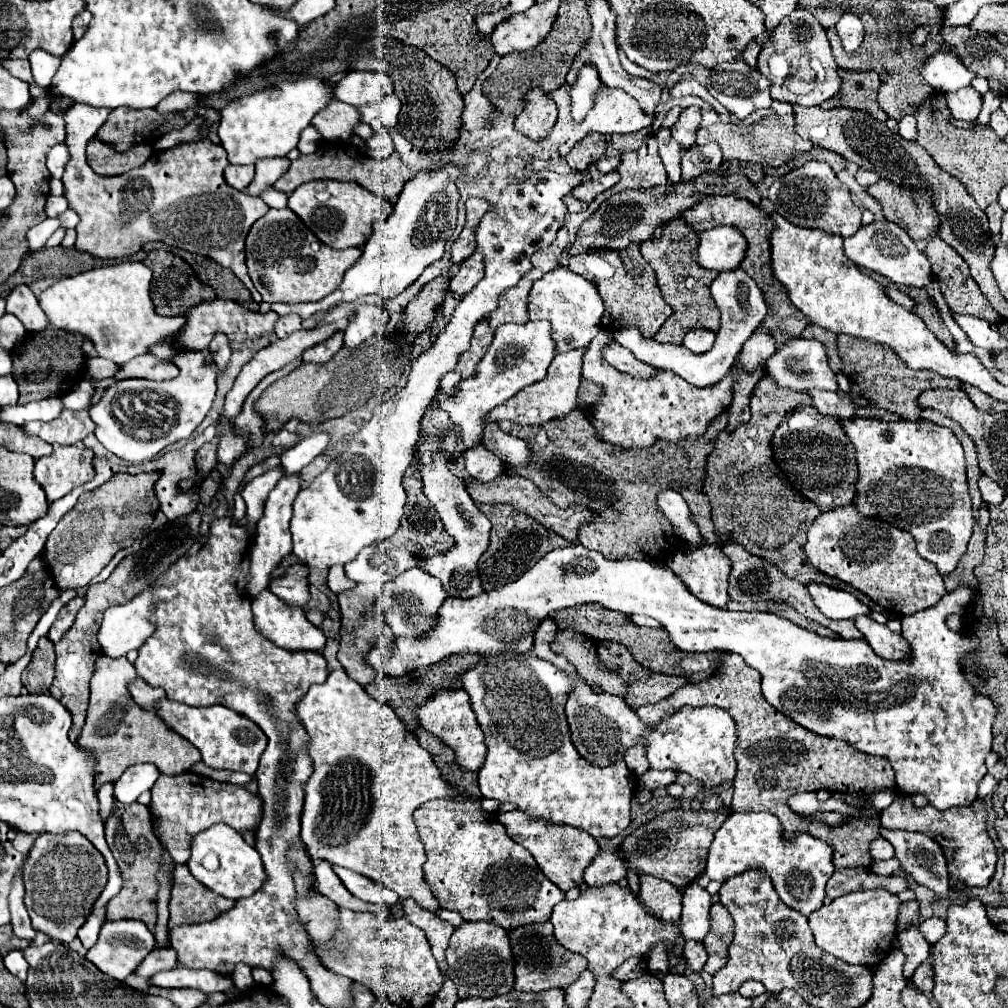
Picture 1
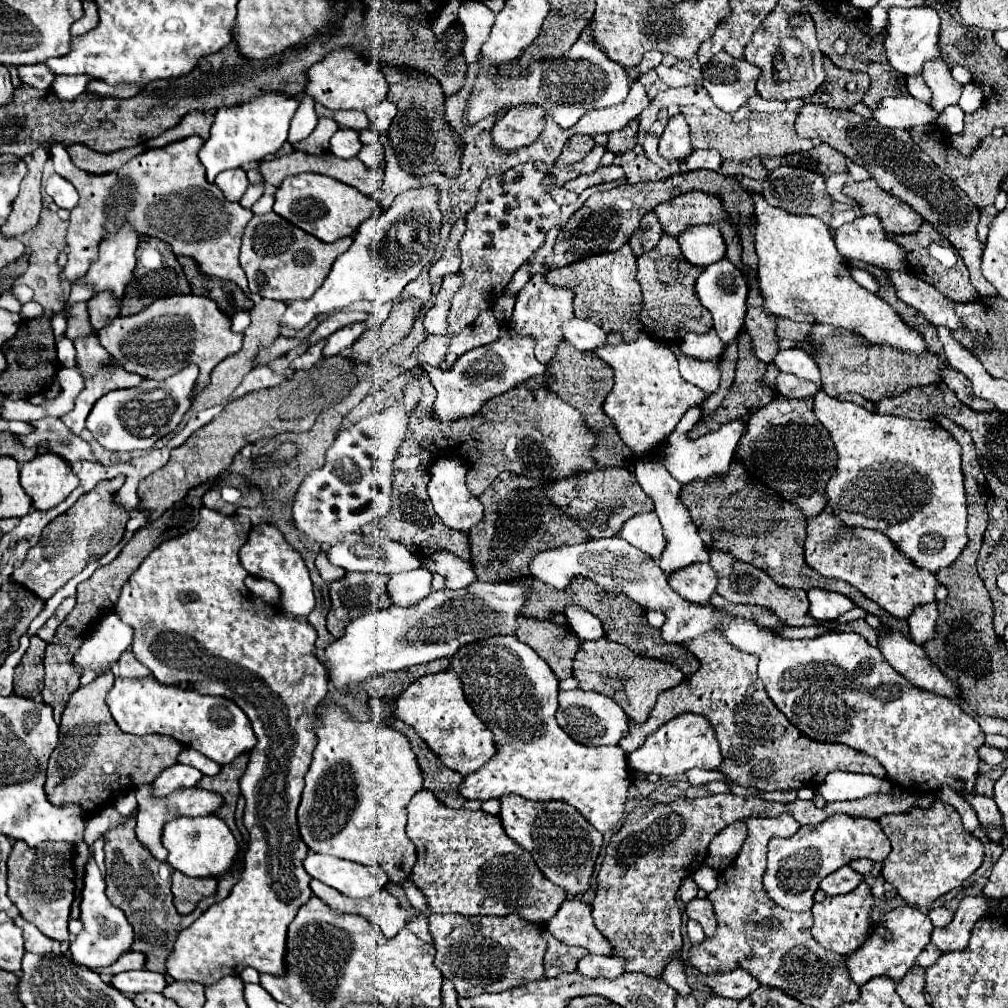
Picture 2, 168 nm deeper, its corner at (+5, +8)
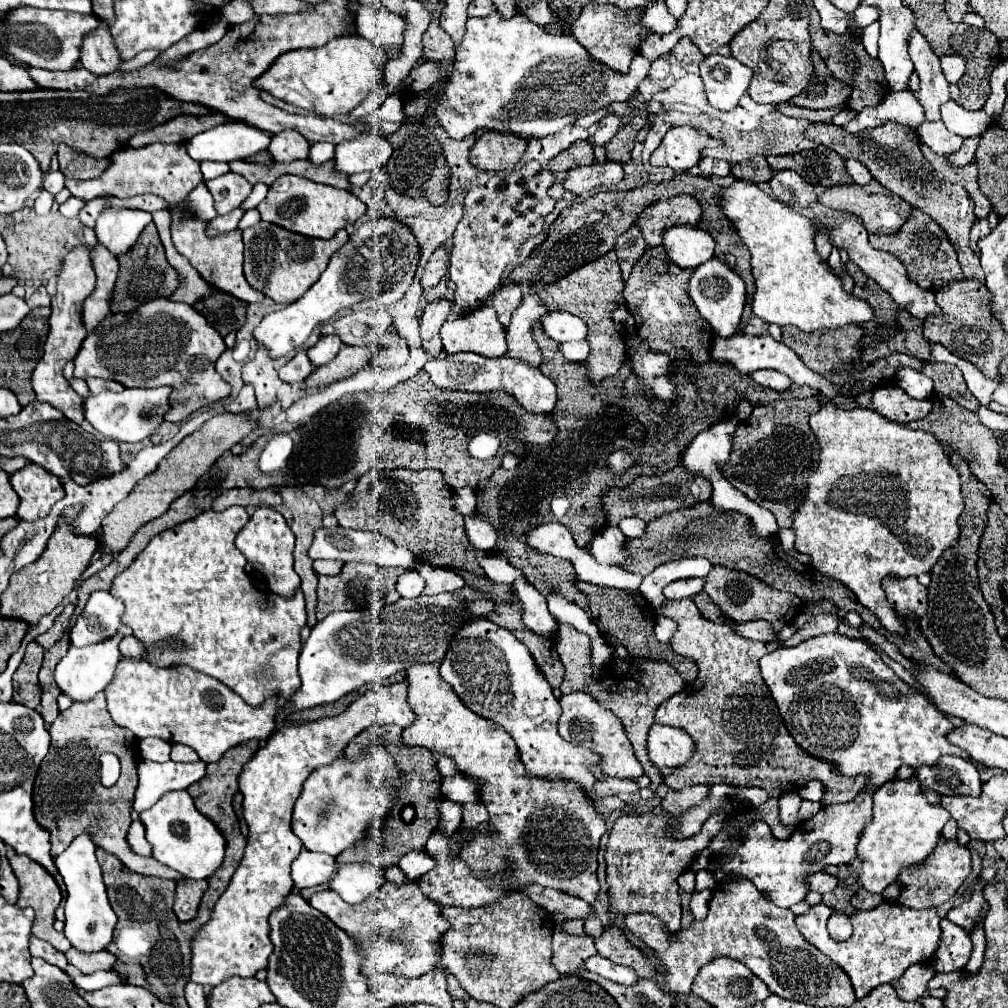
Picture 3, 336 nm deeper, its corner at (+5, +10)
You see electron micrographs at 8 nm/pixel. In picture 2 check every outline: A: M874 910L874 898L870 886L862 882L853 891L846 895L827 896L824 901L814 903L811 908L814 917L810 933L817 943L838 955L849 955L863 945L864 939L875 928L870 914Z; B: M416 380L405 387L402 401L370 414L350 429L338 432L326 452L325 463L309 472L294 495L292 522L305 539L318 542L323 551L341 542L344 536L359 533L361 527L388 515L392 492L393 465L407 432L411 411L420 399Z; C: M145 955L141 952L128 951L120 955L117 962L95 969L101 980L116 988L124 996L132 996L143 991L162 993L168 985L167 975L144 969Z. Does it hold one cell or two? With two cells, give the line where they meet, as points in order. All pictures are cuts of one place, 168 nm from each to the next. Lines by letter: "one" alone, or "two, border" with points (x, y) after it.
A: one
B: one
C: two, border (143, 968), (124, 970), (114, 974), (108, 981)

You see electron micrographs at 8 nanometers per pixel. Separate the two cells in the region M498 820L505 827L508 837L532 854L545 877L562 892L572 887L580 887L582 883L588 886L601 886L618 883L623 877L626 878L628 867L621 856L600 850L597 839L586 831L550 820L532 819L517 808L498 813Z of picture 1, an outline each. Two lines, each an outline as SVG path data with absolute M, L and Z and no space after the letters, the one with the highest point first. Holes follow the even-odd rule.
M517 808L498 813L498 820L505 827L508 837L532 854L545 877L557 885L562 892L566 892L572 887L580 887L584 883L585 867L596 858L600 850L597 839L592 835L550 820L532 819Z
M599 850L595 859L585 867L583 880L588 886L618 883L626 878L628 867L617 853Z

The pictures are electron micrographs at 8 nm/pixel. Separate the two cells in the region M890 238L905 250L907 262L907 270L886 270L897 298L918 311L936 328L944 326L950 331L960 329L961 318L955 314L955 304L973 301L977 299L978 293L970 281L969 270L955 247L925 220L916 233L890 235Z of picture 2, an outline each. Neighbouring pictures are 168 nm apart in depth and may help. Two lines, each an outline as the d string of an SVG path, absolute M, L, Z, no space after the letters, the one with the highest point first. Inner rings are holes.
M923 221L916 233L892 236L891 240L905 250L907 270L915 277L933 285L944 297L956 303L967 303L977 299L978 293L970 281L969 270L951 242L931 223Z
M886 270L897 298L923 315L936 328L944 326L950 331L962 327L961 318L955 314L956 302L939 293L933 285L921 281L906 270Z

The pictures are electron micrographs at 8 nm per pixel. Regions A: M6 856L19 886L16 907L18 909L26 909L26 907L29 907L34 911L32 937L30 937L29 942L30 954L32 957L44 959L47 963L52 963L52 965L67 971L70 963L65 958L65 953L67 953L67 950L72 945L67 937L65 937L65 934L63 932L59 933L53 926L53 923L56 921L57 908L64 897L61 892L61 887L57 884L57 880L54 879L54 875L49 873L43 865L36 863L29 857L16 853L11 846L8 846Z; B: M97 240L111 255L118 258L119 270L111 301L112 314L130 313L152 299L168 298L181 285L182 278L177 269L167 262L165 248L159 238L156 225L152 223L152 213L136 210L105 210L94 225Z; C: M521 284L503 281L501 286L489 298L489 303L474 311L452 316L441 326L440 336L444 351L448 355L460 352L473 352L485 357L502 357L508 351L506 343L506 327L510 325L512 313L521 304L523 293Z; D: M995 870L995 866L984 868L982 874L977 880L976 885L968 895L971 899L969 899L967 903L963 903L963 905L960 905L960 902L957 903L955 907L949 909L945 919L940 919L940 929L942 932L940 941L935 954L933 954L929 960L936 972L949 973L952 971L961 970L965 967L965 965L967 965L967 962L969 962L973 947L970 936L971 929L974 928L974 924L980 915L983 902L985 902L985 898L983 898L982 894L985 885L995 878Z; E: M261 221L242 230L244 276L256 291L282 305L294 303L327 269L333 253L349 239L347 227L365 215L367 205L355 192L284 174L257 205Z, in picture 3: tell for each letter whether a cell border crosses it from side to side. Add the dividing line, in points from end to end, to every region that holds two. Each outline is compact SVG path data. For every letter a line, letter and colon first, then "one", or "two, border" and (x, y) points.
A: two, border (32, 935), (34, 934), (46, 940), (64, 954)
B: two, border (151, 222), (141, 231), (133, 247), (118, 258)
C: two, border (488, 303), (496, 313), (497, 319), (505, 328)
D: two, border (946, 918), (962, 926), (970, 933)
E: two, border (261, 220), (268, 220), (288, 230), (317, 238), (329, 238), (337, 230), (346, 229)

